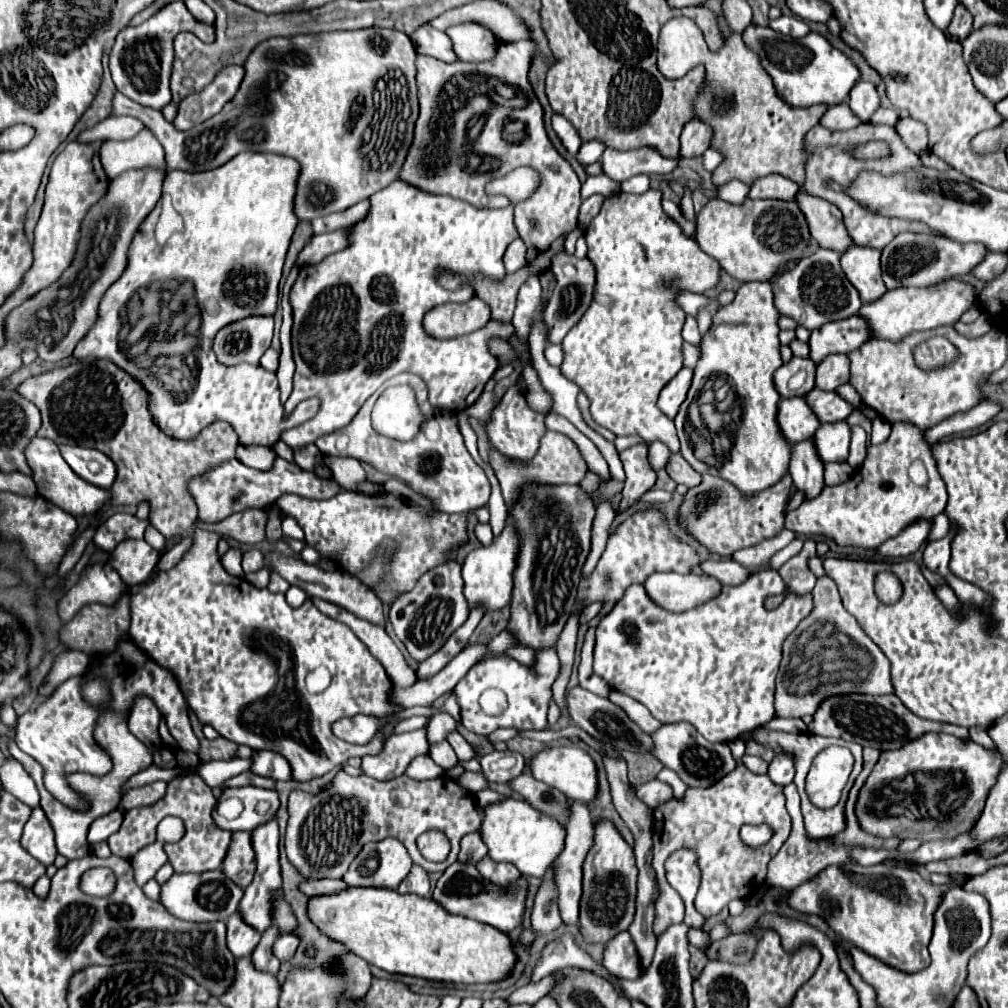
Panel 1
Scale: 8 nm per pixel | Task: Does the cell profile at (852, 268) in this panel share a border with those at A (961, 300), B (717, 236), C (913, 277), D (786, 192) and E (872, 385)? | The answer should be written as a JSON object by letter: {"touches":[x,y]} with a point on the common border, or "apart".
{"A":{"touches":[875,300]},"B":"apart","C":{"touches":[880,271]},"D":"apart","E":"apart"}

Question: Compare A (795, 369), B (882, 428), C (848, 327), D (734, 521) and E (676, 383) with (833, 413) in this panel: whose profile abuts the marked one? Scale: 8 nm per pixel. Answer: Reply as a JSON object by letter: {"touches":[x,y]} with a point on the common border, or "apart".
{"A":{"touches":[808,392]},"B":"apart","C":"apart","D":"apart","E":"apart"}

